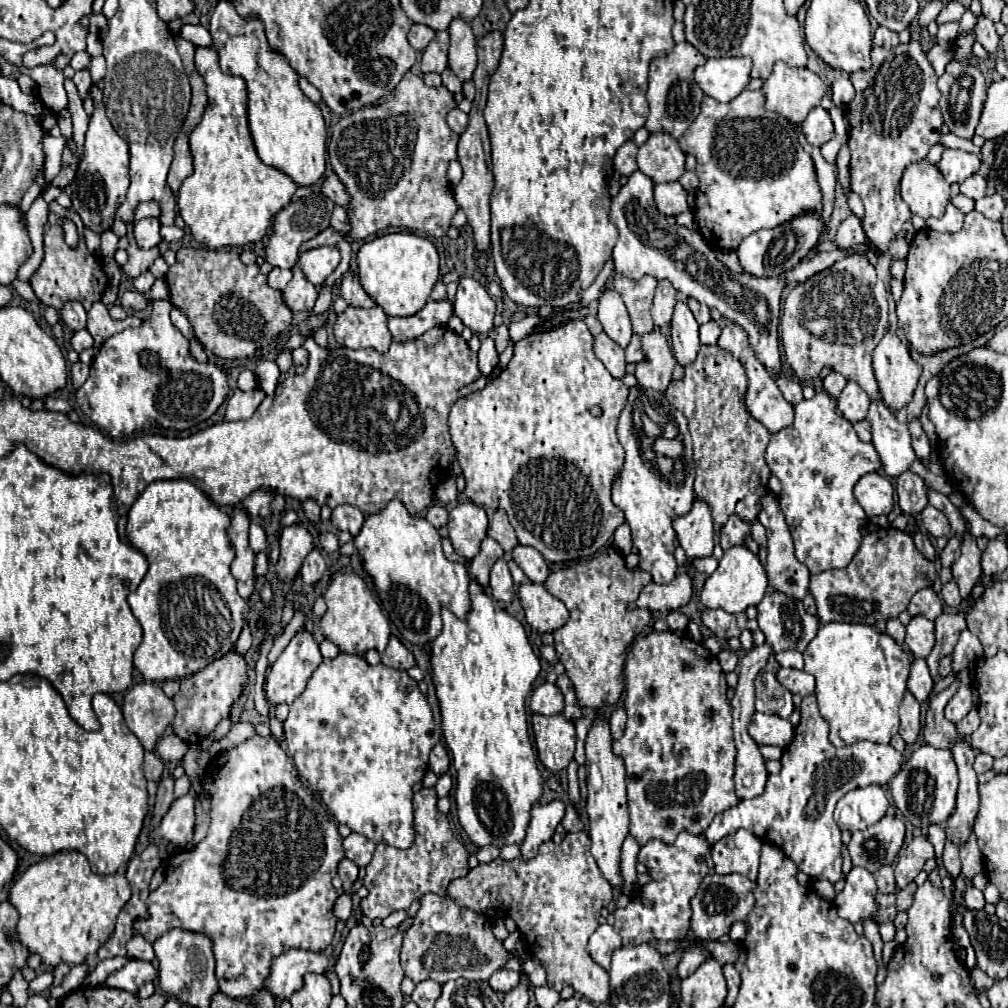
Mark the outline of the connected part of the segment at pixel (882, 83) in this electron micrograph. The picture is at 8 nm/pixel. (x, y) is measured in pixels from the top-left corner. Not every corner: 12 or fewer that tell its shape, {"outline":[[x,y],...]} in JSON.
{"outline":[[917,41],[851,73],[851,189],[883,253],[911,219],[909,163],[939,141]]}

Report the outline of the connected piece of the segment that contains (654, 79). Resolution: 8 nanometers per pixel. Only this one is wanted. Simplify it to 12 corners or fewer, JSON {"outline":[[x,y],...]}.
{"outline":[[687,41],[649,67],[647,131],[697,117],[705,57]]}

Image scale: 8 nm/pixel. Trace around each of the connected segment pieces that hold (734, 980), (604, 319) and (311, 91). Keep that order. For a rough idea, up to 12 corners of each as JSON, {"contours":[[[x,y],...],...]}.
{"contours":[[[723,965],[729,995],[725,1005],[733,1005],[741,977],[733,965]],[[613,289],[601,293],[597,319],[623,349],[633,331],[625,303]],[[299,79],[299,87],[313,101],[321,103],[321,93],[307,79]]]}

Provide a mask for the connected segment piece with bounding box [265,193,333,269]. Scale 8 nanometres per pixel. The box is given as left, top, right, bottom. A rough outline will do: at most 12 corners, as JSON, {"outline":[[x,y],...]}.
{"outline":[[291,199],[273,215],[265,261],[293,269],[301,243],[327,229],[333,201]]}

